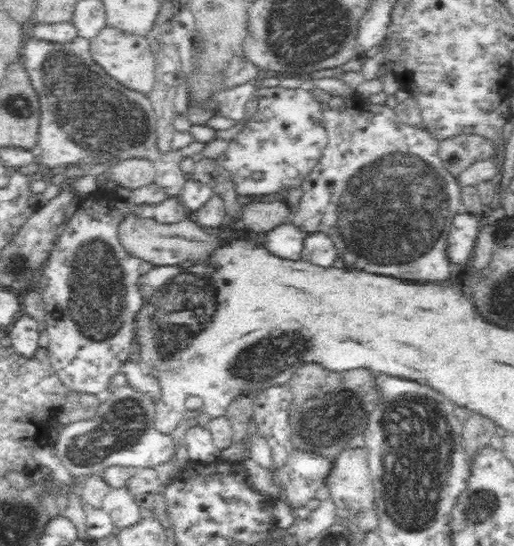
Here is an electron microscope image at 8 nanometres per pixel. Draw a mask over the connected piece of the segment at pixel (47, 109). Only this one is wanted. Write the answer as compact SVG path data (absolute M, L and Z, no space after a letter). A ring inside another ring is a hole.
M28 36L26 40L22 48L24 66L42 102L39 139L31 152L36 157L41 156L42 167L46 168L44 172L78 162L87 168L91 164L142 156L146 140L154 140L154 128L150 128L150 96L146 96L145 112L128 96L132 94L130 89L126 90L95 63L90 39L53 43Z

